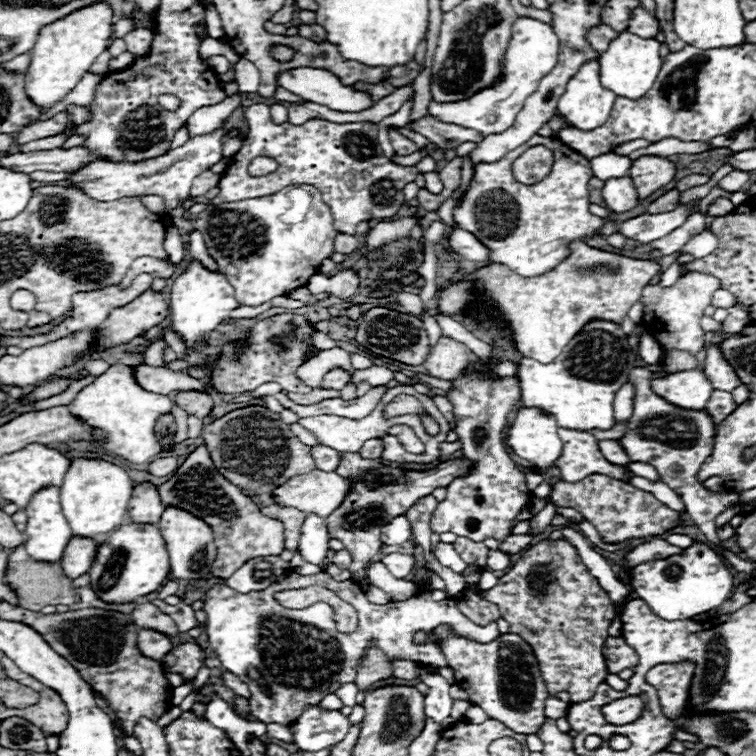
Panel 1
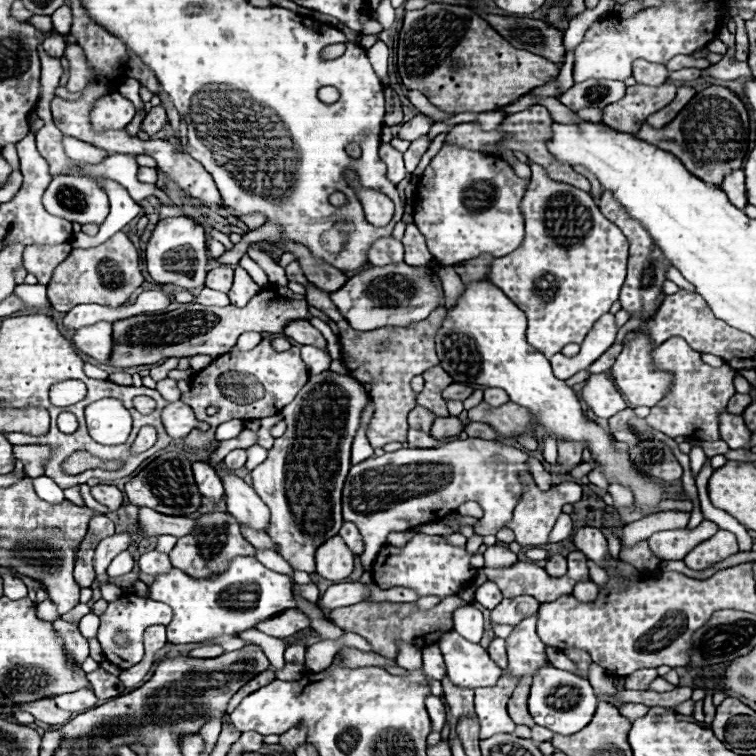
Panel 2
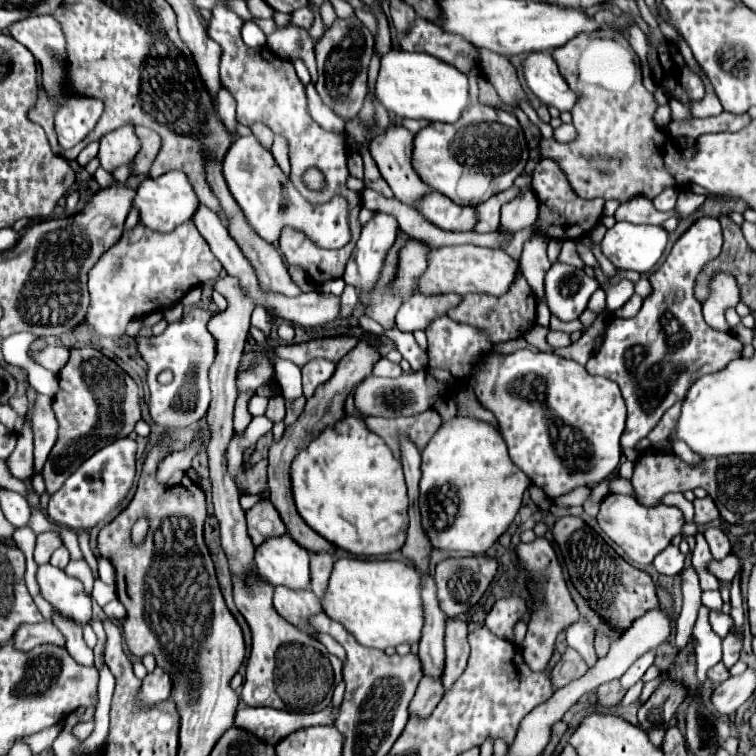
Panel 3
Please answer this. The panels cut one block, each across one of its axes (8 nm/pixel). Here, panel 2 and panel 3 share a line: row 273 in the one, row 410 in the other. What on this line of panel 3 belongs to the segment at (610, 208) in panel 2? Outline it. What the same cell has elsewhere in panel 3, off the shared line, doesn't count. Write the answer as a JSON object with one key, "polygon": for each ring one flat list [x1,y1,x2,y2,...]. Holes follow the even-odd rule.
{"polygon":[[718,218,696,220,672,246,664,264,650,274,652,294,644,298,634,318,612,318,602,336,600,350,588,360,586,370,616,382,622,390,628,418,622,434,622,448,636,448,658,424,662,414,680,402,688,388,702,376,722,370,742,354,742,344,730,332,712,330,694,300,694,282,702,266,716,258,722,248,722,228]]}

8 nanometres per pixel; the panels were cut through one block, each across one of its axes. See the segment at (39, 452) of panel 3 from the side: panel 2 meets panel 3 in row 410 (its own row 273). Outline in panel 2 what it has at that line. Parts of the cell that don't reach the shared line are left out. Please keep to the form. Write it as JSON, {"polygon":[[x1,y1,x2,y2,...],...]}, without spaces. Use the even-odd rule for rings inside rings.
{"polygon":[[68,242,58,246,26,246,24,268,38,278,40,284,48,284,60,262,70,254,72,246]]}

